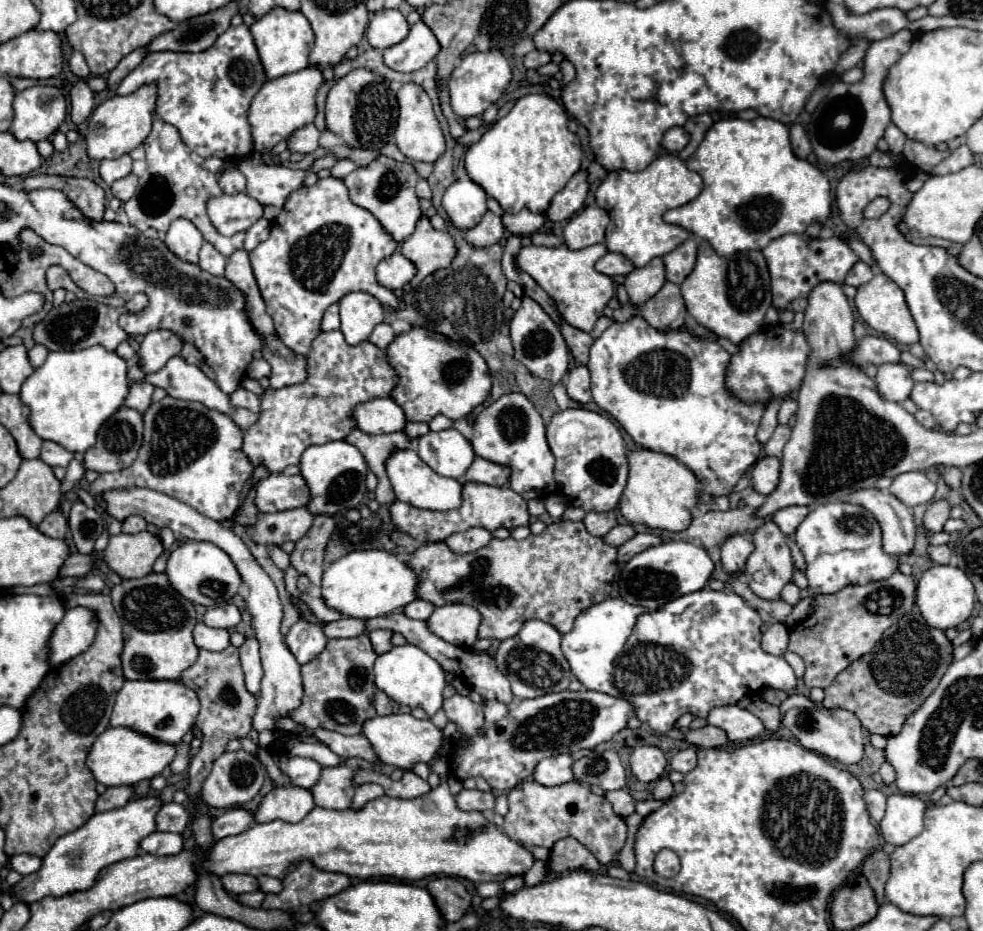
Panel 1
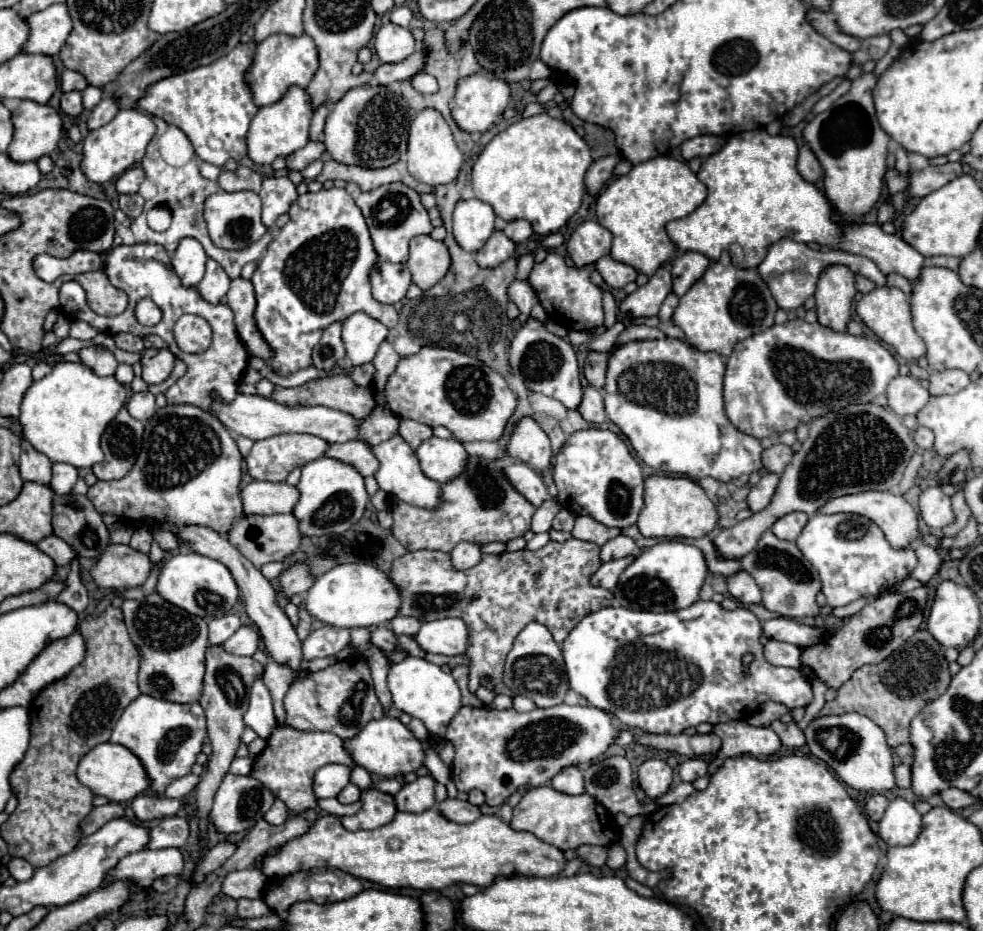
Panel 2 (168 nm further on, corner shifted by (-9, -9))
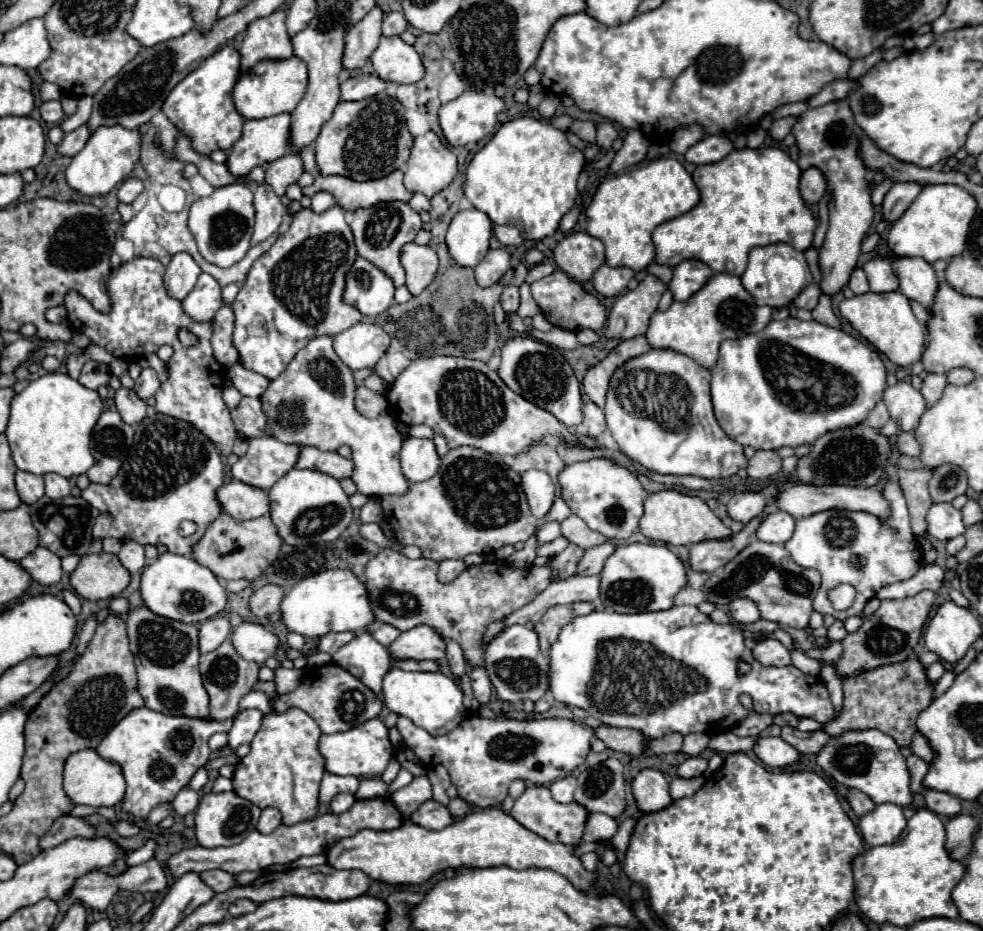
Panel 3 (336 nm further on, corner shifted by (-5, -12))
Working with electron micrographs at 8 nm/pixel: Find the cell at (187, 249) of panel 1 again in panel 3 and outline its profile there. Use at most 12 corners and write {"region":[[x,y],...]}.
{"region":[[186,253],[174,255],[164,273],[170,297],[182,301],[200,267]]}

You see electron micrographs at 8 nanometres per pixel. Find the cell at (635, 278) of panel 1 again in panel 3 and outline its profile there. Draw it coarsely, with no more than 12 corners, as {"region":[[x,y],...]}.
{"region":[[646,275],[618,295],[606,337],[644,335],[666,285]]}

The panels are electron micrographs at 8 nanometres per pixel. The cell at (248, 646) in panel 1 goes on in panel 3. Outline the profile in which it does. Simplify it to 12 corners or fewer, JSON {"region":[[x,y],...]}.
{"region":[[248,709],[234,719],[228,747],[250,743],[260,727],[262,713]]}

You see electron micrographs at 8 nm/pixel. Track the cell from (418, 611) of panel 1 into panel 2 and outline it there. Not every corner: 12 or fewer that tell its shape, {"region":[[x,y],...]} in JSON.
{"region":[[412,616],[392,620],[394,634],[416,636],[422,622]]}

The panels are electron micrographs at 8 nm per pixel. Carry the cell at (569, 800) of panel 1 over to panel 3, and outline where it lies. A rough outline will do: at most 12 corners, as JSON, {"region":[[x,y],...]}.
{"region":[[528,787],[510,815],[536,835],[578,845],[588,813]]}

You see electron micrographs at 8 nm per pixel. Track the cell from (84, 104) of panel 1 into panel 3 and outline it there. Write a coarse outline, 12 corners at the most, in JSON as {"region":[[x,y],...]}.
{"region":[[46,101],[38,107],[42,121],[60,123],[64,111],[60,101]]}

